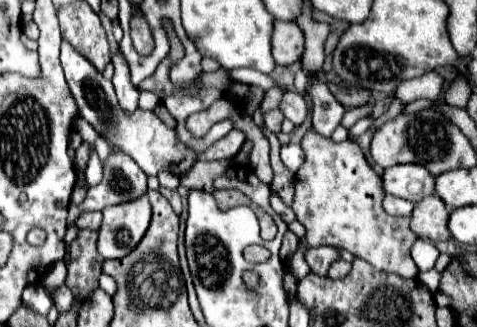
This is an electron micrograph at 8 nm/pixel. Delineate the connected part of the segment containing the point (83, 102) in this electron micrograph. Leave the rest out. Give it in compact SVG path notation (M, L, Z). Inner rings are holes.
M62 40L60 64L64 68L66 82L78 102L80 116L84 120L88 120L96 128L96 132L102 134L110 142L110 146L120 146L120 150L126 150L126 154L130 154L130 158L134 158L134 162L142 168L142 172L146 176L156 176L160 170L168 170L168 172L180 176L186 170L190 170L190 166L196 160L232 160L246 140L242 130L232 130L230 134L226 134L224 138L220 138L212 146L208 146L208 150L194 152L192 148L184 146L178 140L176 132L170 130L154 112L138 108L134 114L122 114L112 82L106 80L98 70L94 70L94 66L90 62L86 62L86 58L80 52L76 52L70 46L70 42L66 42L66 40Z

